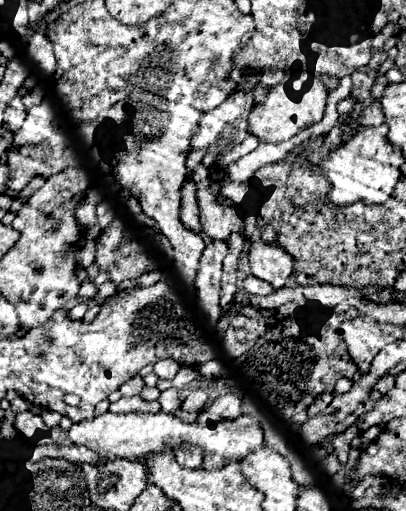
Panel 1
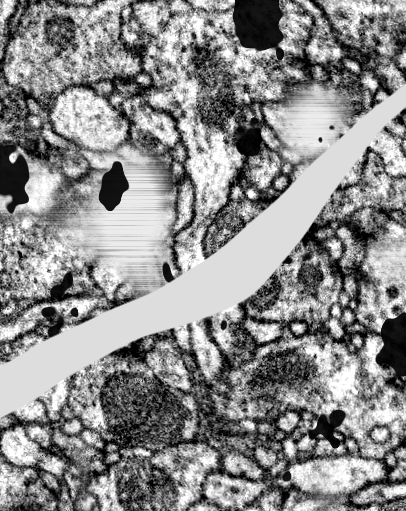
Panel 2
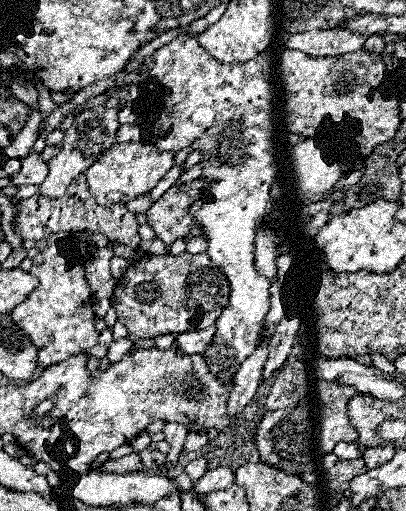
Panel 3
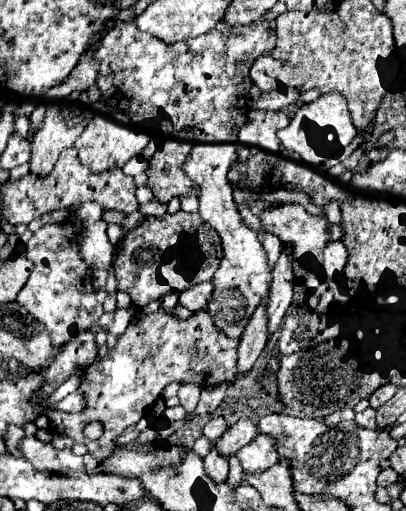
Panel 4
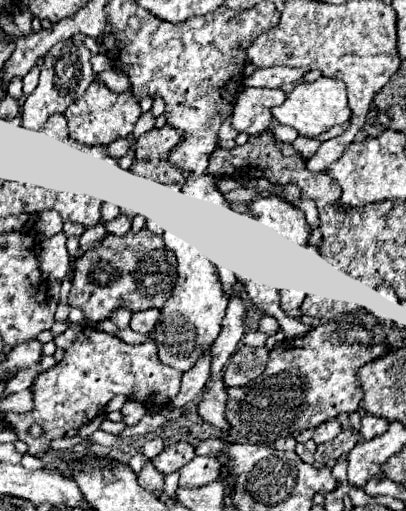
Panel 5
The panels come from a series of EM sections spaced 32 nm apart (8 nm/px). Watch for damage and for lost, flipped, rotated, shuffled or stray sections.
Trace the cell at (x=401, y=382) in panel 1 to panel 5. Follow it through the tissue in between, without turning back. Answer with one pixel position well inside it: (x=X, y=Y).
(x=367, y=460)

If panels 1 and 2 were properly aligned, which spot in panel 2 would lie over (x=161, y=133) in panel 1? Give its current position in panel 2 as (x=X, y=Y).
(x=205, y=125)

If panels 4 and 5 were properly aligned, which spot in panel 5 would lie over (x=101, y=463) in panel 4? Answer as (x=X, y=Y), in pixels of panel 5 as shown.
(x=40, y=461)

